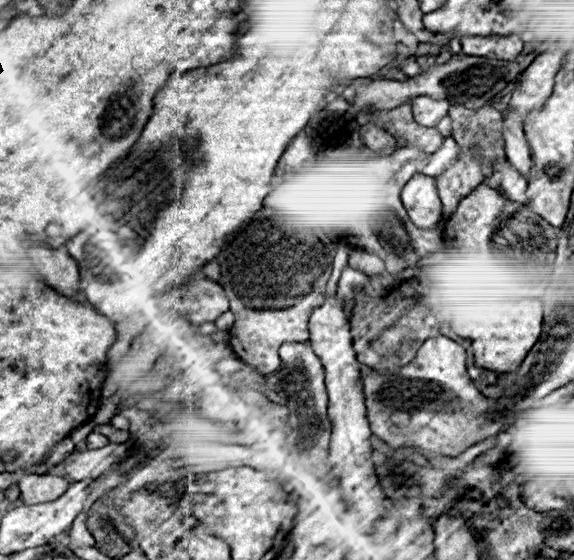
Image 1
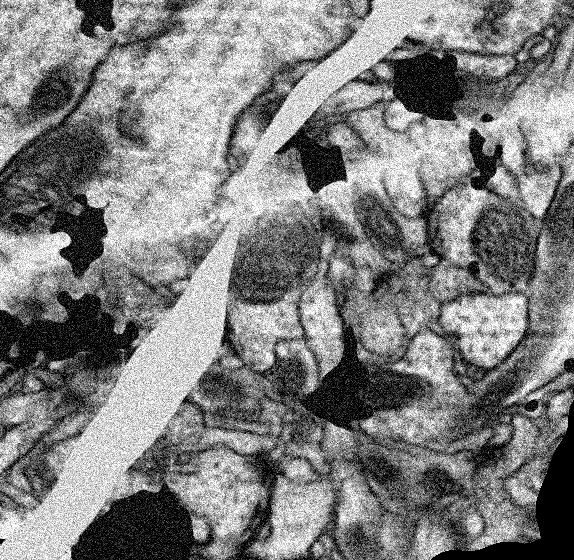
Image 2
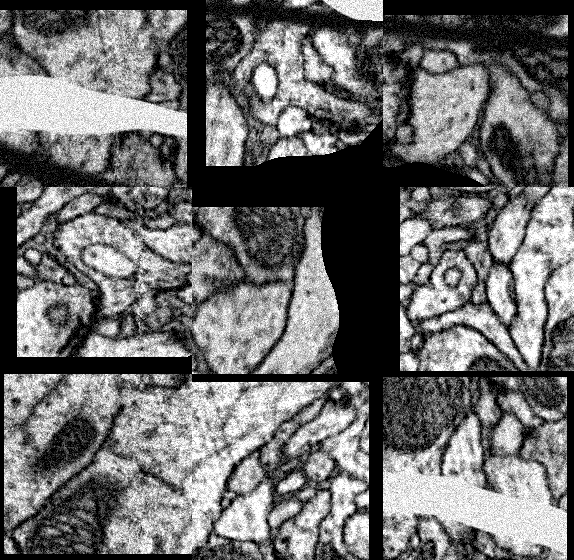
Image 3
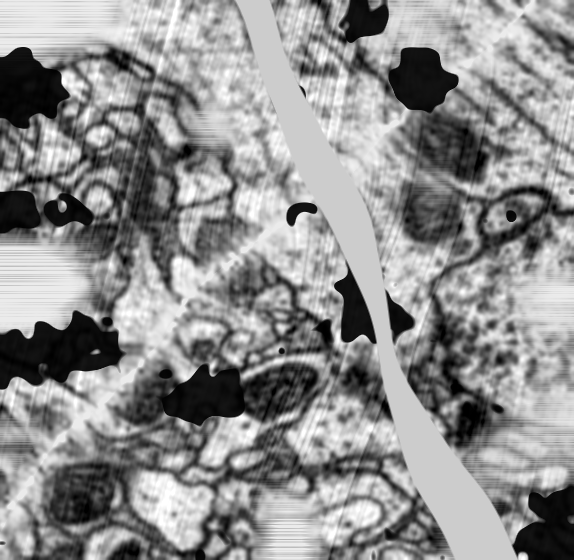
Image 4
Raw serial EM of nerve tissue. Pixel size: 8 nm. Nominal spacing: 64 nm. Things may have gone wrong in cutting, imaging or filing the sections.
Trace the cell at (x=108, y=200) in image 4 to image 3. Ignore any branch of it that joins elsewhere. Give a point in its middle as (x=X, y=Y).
(x=362, y=538)

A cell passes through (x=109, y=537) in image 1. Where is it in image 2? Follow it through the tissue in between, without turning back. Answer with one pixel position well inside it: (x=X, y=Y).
(x=42, y=491)

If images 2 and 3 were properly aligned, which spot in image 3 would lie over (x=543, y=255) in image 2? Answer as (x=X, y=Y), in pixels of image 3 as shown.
(x=309, y=238)

